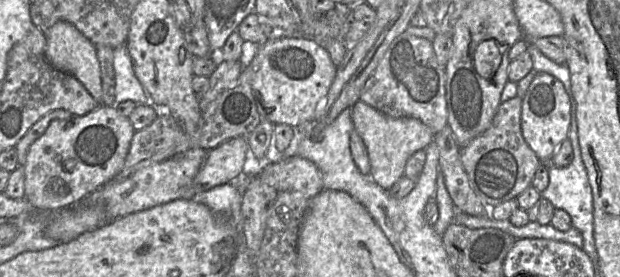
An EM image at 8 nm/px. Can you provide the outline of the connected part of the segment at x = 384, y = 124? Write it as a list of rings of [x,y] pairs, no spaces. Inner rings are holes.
[[[357,101],[351,107],[351,120],[353,129],[366,147],[371,178],[386,191],[403,176],[407,160],[415,152],[425,150],[434,140],[435,134],[419,119],[389,117],[362,101]]]

